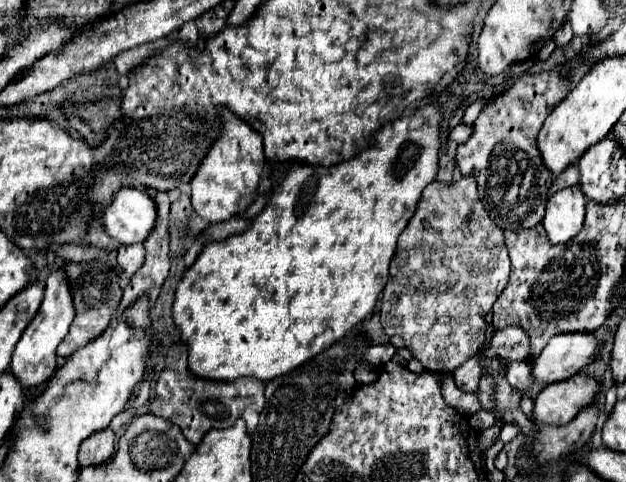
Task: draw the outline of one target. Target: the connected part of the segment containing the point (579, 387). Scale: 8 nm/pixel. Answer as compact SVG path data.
M583 373L551 383L535 399L533 421L539 425L569 423L577 415L577 409L591 403L599 393L601 385Z

